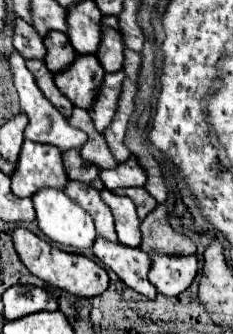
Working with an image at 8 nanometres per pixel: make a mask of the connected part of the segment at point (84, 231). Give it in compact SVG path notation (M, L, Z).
M40 189L38 193L32 195L32 203L36 209L38 227L54 243L76 247L76 249L88 249L96 241L96 229L94 229L92 215L86 209L82 209L74 199L68 199L68 195L62 189Z

